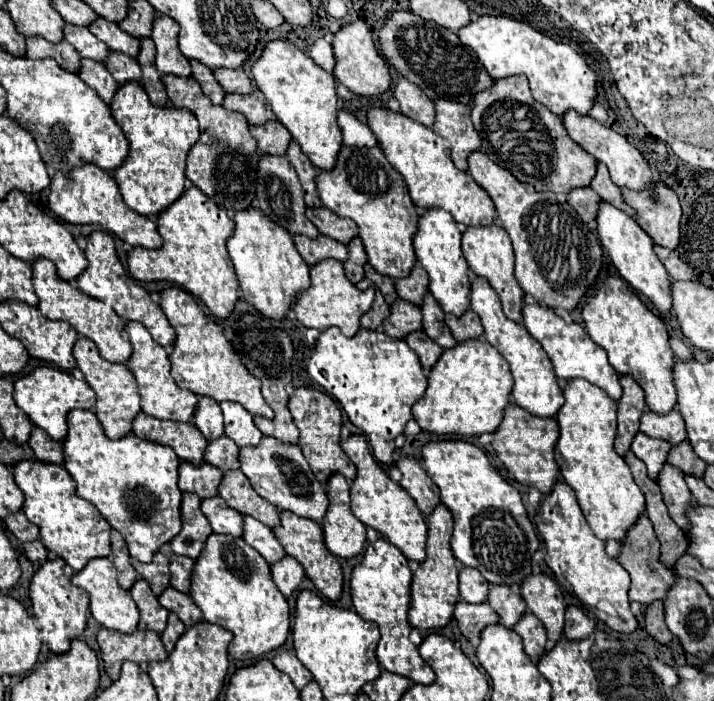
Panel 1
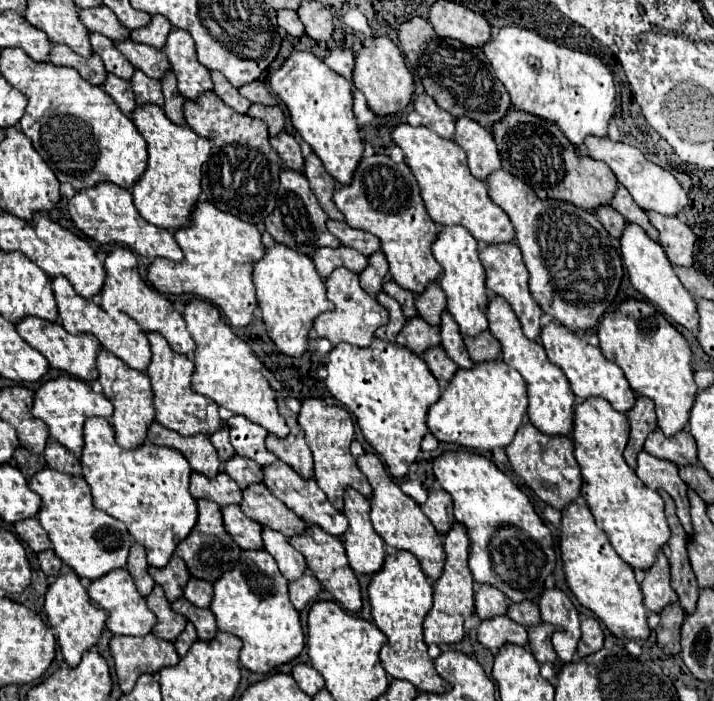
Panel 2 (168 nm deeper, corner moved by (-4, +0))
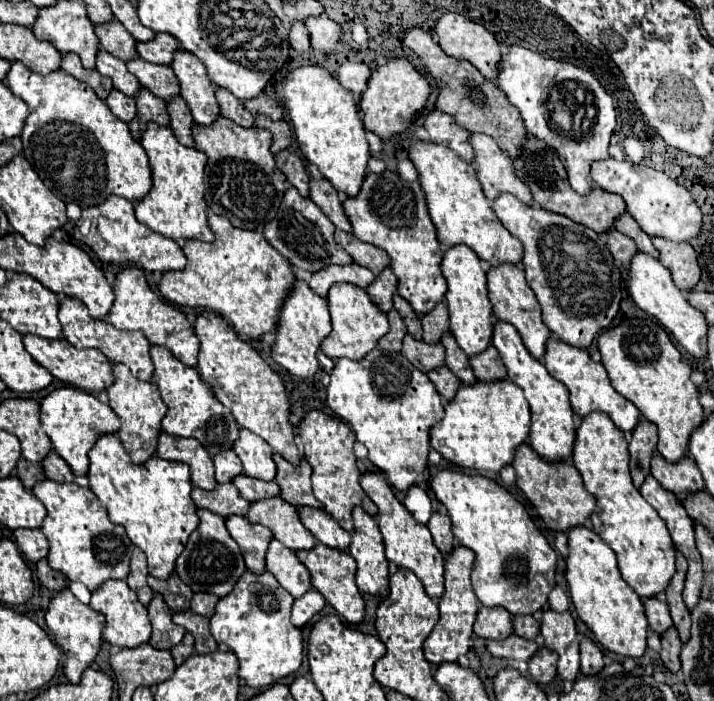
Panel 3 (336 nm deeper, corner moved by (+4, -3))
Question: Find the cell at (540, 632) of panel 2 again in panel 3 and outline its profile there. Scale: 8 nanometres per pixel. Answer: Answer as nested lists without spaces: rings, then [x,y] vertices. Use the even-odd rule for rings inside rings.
[[[541,645],[529,659],[529,673],[537,683],[549,683],[557,673],[557,653]]]

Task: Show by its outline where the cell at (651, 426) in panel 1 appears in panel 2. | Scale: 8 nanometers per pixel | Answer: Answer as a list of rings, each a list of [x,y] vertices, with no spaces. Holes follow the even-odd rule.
[[[661,430],[653,432],[653,436],[649,436],[649,440],[645,442],[645,452],[649,452],[655,458],[661,460],[669,460],[675,466],[689,466],[689,464],[697,464],[697,446],[693,436],[687,430],[681,430],[677,436],[667,438],[663,436]]]

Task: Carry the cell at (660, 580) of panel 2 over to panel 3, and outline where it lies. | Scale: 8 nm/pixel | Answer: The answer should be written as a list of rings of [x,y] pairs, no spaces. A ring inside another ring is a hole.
[[[649,597],[643,601],[643,605],[645,605],[645,615],[649,621],[649,627],[661,635],[671,625],[669,605],[661,597]]]

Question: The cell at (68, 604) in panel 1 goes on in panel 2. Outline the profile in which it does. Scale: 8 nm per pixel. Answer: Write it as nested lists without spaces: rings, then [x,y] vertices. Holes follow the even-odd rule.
[[[73,570],[59,574],[55,582],[49,586],[45,596],[45,612],[47,612],[47,620],[51,628],[55,630],[63,658],[71,668],[75,668],[81,662],[83,652],[87,652],[91,646],[97,644],[105,626],[105,620],[109,616],[109,612],[105,612],[99,604],[95,604],[89,598],[87,590],[81,586],[79,576]]]

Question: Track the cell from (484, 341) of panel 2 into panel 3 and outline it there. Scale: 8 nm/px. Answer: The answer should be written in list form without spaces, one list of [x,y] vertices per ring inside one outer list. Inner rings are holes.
[[[489,345],[483,353],[469,357],[469,365],[479,381],[491,381],[501,379],[507,375],[505,365],[501,363],[501,357],[493,345]]]

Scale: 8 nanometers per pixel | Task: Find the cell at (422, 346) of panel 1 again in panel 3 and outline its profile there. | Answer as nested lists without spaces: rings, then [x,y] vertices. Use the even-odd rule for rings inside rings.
[[[443,365],[443,367],[437,367],[437,369],[433,369],[433,371],[429,371],[427,375],[429,375],[429,379],[433,381],[433,385],[437,387],[439,395],[441,395],[445,401],[449,401],[449,399],[455,395],[457,387],[461,385],[461,381],[459,381],[445,365]]]

